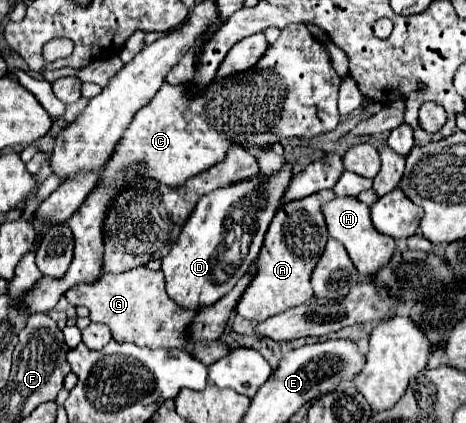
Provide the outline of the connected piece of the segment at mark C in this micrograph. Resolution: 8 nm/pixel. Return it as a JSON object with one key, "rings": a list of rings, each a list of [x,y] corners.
{"rings":[[[303,24],[285,26],[277,42],[273,42],[267,48],[267,52],[263,54],[263,60],[259,60],[259,64],[251,68],[251,72],[241,72],[239,76],[229,76],[223,80],[217,78],[207,90],[199,94],[191,94],[189,86],[185,84],[179,84],[179,86],[163,84],[163,88],[155,94],[151,104],[141,108],[141,112],[137,112],[131,126],[123,134],[121,144],[115,148],[111,160],[107,162],[103,170],[103,180],[99,182],[99,188],[95,188],[95,192],[85,200],[83,208],[79,208],[79,212],[75,212],[75,216],[69,218],[67,224],[75,232],[75,256],[73,256],[71,268],[67,270],[63,278],[41,278],[35,284],[35,290],[31,290],[23,298],[23,306],[27,308],[27,312],[29,314],[49,312],[71,286],[83,284],[83,282],[89,284],[101,276],[103,268],[99,268],[99,264],[103,262],[103,234],[101,234],[103,212],[109,208],[109,202],[115,198],[115,192],[119,192],[119,188],[127,188],[137,180],[137,174],[125,172],[129,164],[145,162],[147,168],[141,170],[139,174],[155,178],[165,186],[181,186],[187,178],[223,160],[223,154],[227,154],[227,148],[231,144],[245,144],[245,148],[261,148],[261,146],[271,146],[279,142],[281,138],[291,138],[291,136],[311,138],[311,136],[329,132],[339,122],[339,110],[337,110],[339,86],[341,86],[341,78],[333,70],[329,54],[311,36],[309,28]]]}

